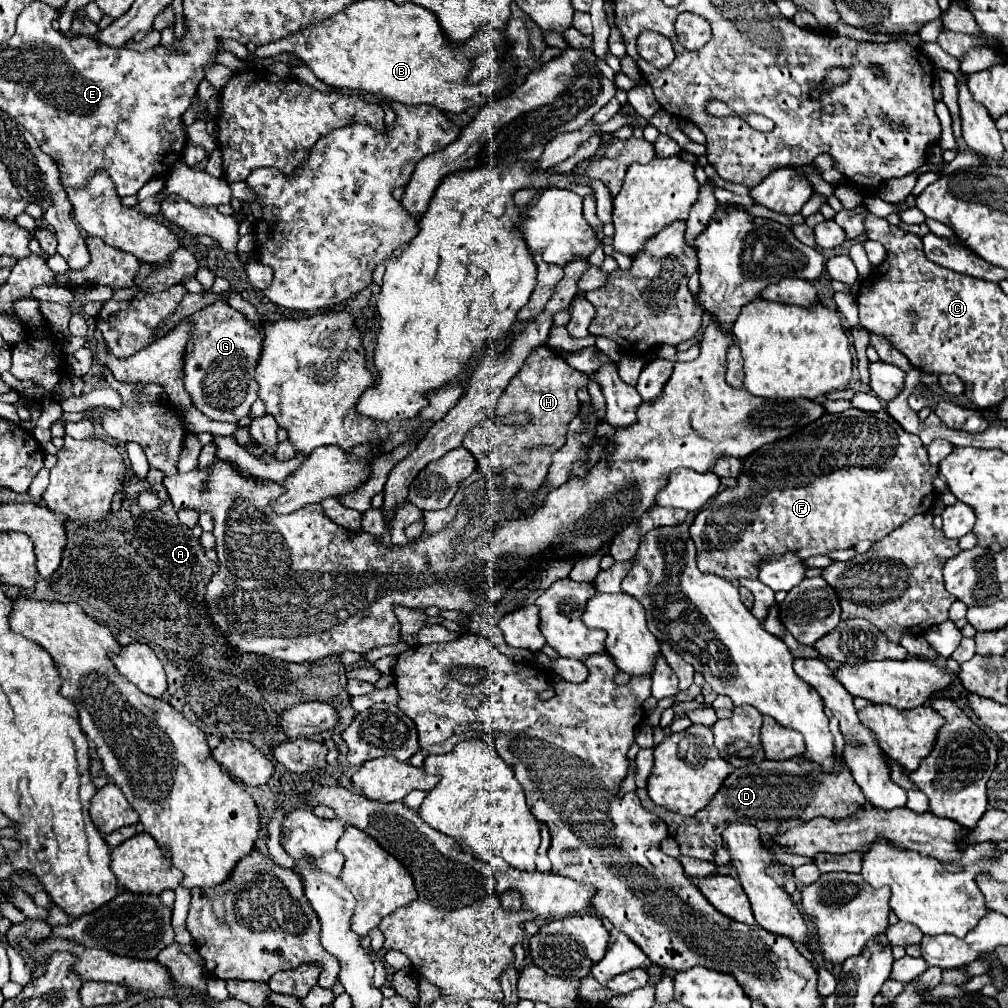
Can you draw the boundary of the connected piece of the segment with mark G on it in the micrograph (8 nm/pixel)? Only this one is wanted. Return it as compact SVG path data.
M217 301L181 323L191 325L187 351L183 355L183 385L191 395L193 405L213 421L237 423L245 417L259 397L255 369L261 359L263 337L249 319L227 303Z

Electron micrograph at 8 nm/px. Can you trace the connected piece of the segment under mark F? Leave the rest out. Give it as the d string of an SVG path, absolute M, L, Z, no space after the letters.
M847 409L843 413L825 413L817 421L813 421L807 427L803 427L801 431L793 433L791 437L779 439L771 445L765 445L765 447L757 449L755 453L751 453L751 457L743 459L743 473L739 475L737 487L725 489L715 499L711 499L709 505L695 517L695 521L691 525L691 539L695 541L695 549L697 549L697 567L707 575L717 575L717 577L727 579L727 581L757 579L757 569L759 569L763 559L777 557L777 555L783 555L787 551L795 551L803 559L807 559L811 555L829 555L833 551L851 549L863 539L879 541L885 535L889 535L891 531L895 531L897 527L901 527L911 517L915 517L919 513L925 513L929 509L927 499L933 495L931 477L933 477L935 471L937 471L937 467L933 467L927 461L927 451L925 451L921 439L917 435L911 435L905 429L901 429L901 425L887 411L869 413L869 411L859 411L859 409Z

